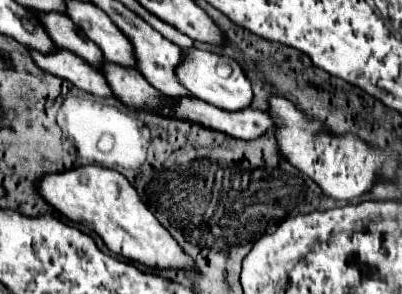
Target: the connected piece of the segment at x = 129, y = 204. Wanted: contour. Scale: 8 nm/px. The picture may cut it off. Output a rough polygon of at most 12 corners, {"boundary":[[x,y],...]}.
{"boundary":[[118,171],[46,175],[40,195],[150,269],[196,269]]}

